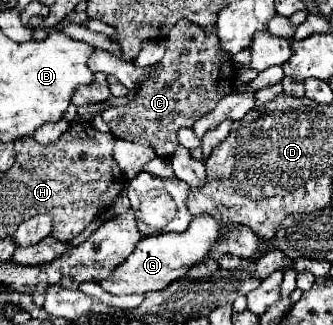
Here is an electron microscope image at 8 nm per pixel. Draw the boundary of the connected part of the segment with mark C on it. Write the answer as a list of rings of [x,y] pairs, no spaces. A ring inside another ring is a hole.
[[[179,20],[167,36],[167,50],[159,68],[137,88],[135,100],[101,112],[115,138],[151,146],[161,158],[173,156],[179,146],[177,130],[193,128],[201,116],[209,114],[221,98],[235,90],[235,64],[220,47],[215,30],[207,33],[189,20]]]

